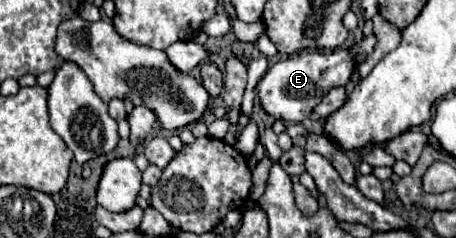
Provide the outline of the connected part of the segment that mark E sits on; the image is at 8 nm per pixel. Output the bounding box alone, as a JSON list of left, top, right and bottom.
[258,49,354,123]

